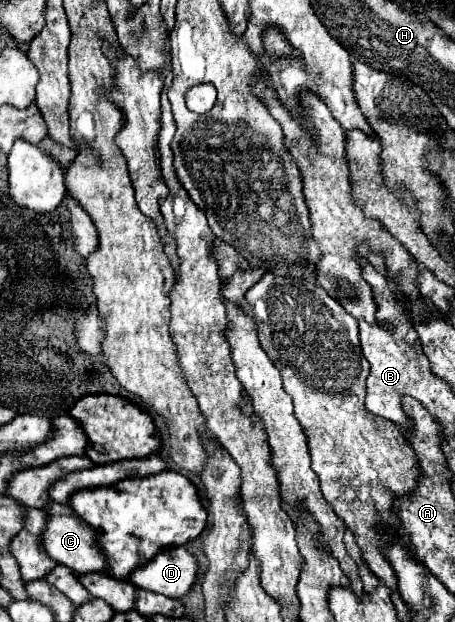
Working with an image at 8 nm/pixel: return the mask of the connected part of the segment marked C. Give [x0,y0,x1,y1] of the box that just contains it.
[42,504,108,574]

